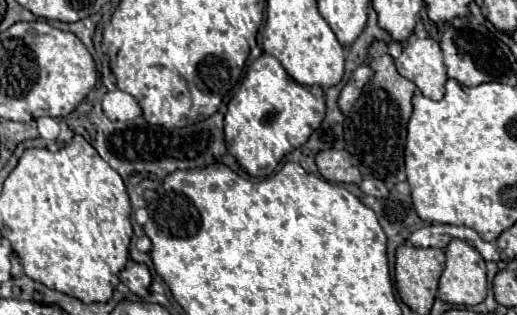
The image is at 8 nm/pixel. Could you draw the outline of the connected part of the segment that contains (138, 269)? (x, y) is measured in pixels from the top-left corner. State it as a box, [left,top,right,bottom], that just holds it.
[118,262,152,298]

